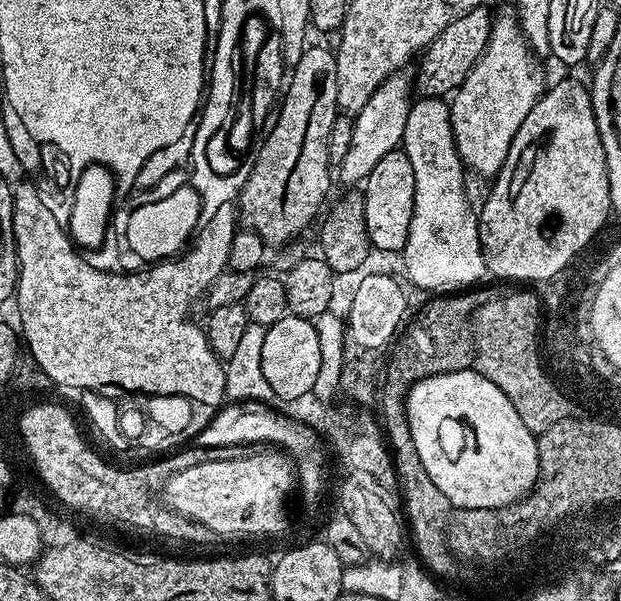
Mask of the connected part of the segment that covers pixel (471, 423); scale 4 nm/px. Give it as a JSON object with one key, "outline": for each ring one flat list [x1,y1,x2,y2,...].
{"outline":[[478,371,441,373,414,383,405,406,421,465,452,506,507,509,540,480,537,437,524,430,509,397]]}

